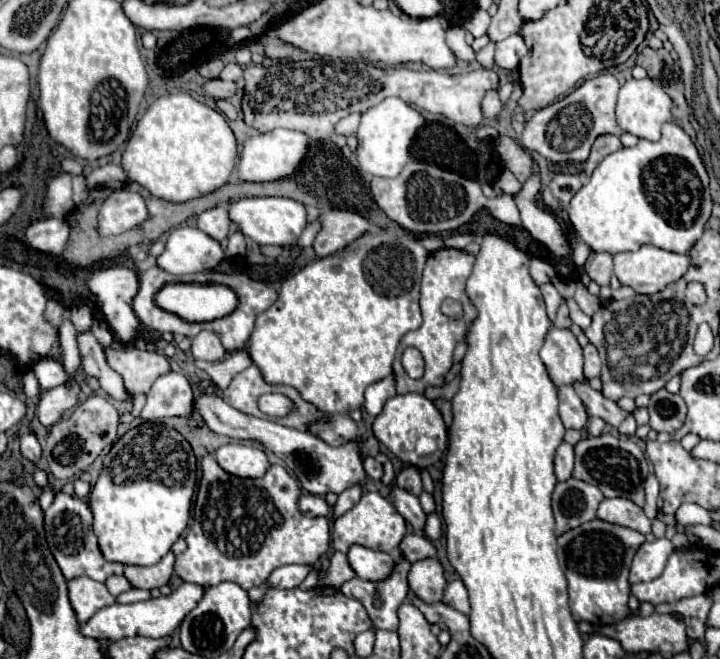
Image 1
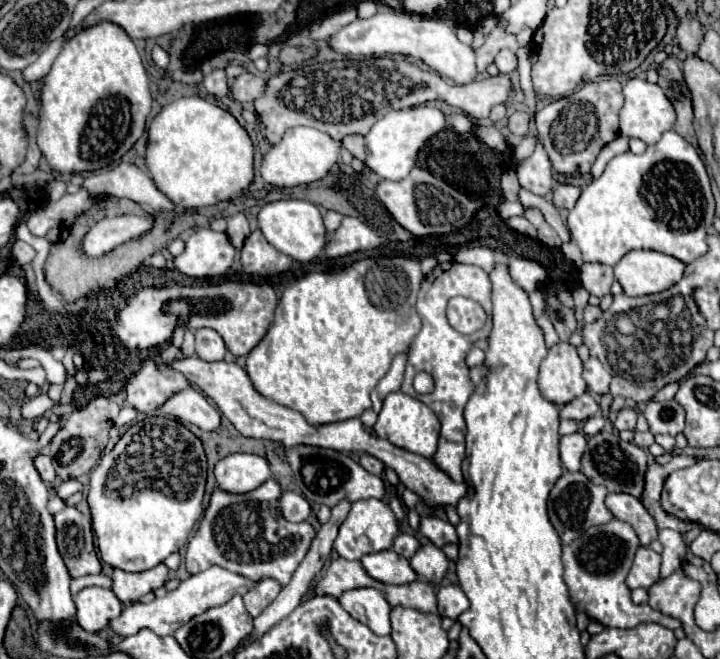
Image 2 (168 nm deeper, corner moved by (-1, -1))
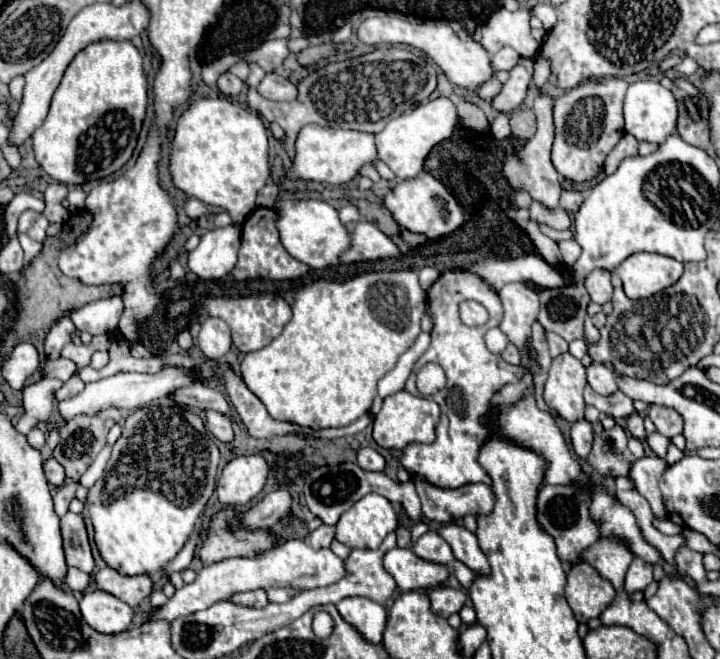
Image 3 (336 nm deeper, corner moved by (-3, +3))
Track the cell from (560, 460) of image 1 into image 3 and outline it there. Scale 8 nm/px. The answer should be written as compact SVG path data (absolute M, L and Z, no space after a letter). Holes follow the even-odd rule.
M576 421L570 429L570 443L572 443L574 455L584 459L592 447L592 425L588 421Z

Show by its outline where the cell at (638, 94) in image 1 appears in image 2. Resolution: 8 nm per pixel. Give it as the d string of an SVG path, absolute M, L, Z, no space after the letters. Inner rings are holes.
M630 79L624 87L624 97L626 103L620 111L620 133L626 137L636 137L642 139L644 143L652 145L656 143L664 131L672 129L674 121L676 121L676 113L672 103L668 101L668 97L664 95L664 91L658 85L652 85L644 79Z

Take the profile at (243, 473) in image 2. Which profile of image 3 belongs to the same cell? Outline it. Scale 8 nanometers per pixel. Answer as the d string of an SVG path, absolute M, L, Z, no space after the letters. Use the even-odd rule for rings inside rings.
M242 455L232 459L220 473L218 499L230 507L244 507L254 501L266 483L268 467L262 455Z

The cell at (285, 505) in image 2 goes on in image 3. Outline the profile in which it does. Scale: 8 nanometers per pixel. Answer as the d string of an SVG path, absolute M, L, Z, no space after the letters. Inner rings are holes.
M272 491L262 499L254 501L244 513L242 523L248 527L272 527L292 513L292 495L290 491Z

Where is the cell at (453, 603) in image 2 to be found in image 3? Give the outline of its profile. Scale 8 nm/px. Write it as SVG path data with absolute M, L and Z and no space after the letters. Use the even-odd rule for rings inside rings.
M434 587L428 593L428 597L432 603L432 611L442 617L450 617L450 615L458 613L466 603L466 593L462 589L454 589L454 587Z

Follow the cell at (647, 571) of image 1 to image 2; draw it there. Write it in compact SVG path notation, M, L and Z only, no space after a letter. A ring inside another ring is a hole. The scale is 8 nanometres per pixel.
M640 547L634 557L634 565L626 577L626 585L630 589L636 587L648 589L652 583L656 583L658 575L660 575L660 555L650 547Z

